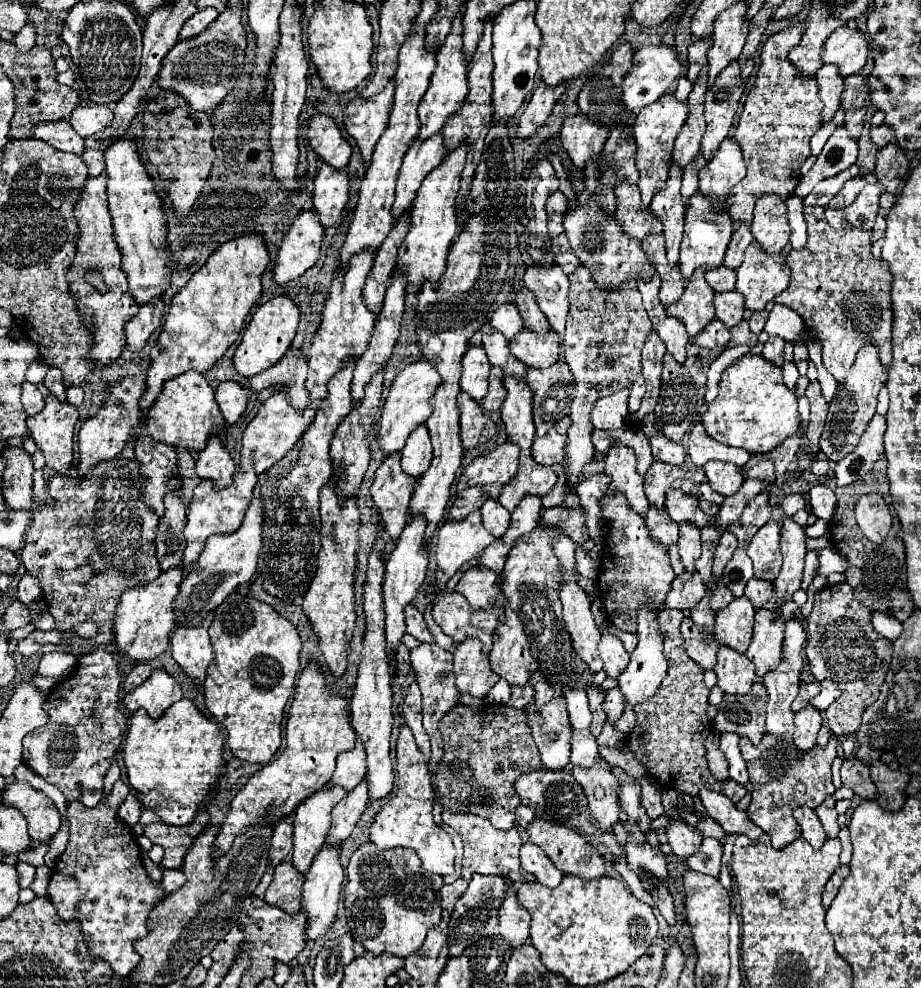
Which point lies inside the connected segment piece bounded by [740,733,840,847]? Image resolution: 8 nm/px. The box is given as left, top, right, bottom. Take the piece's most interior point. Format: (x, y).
(782, 781)

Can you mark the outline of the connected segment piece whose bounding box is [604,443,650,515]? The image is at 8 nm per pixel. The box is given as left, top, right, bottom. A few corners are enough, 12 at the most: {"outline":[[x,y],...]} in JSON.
{"outline":[[614,443],[606,453],[610,487],[622,491],[630,507],[646,515],[650,503],[636,455]]}

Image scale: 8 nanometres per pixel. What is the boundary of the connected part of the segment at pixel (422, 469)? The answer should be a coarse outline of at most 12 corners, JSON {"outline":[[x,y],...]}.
{"outline":[[418,425],[400,453],[402,471],[418,479],[432,463],[426,425]]}

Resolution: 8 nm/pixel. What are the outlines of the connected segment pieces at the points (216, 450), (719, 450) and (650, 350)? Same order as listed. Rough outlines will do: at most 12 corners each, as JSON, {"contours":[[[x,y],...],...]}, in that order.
{"contours":[[[218,435],[196,461],[196,475],[216,489],[232,485],[236,463]],[[692,427],[688,455],[694,465],[732,461],[742,467],[750,453],[714,441]],[[650,331],[642,351],[646,399],[634,421],[654,411],[660,393],[664,341]]]}

